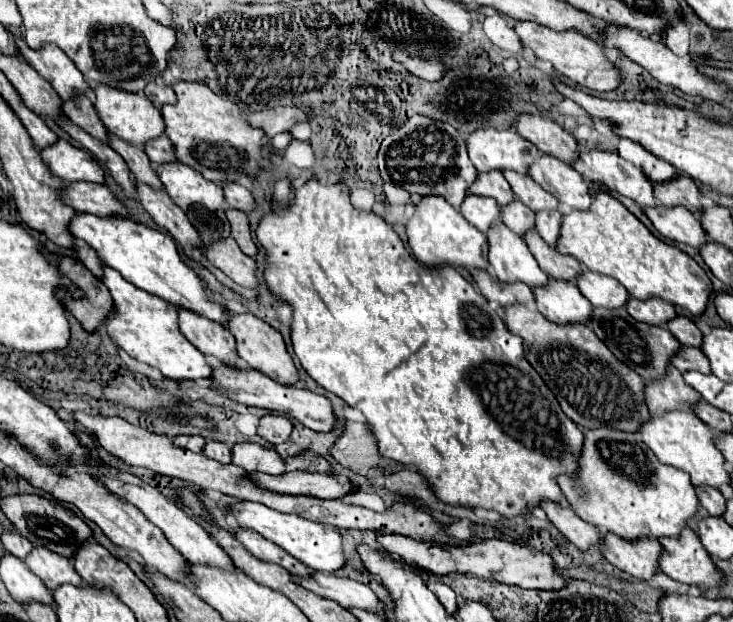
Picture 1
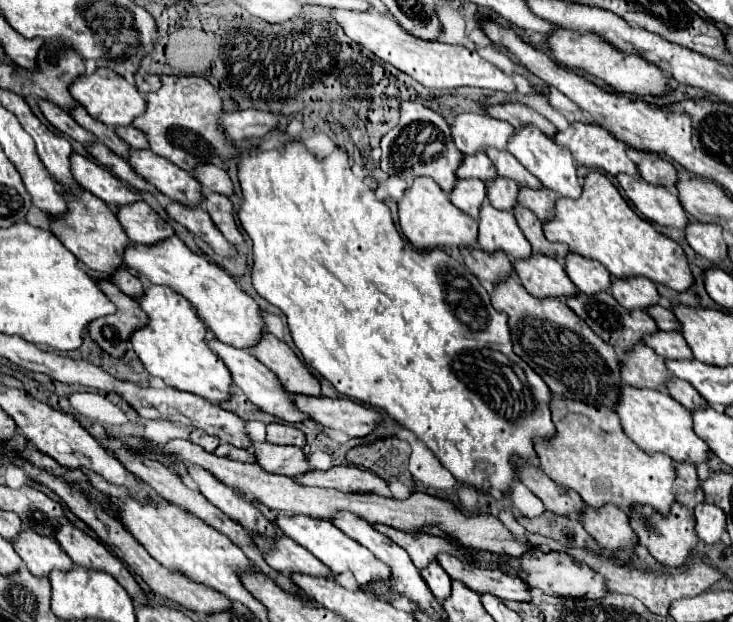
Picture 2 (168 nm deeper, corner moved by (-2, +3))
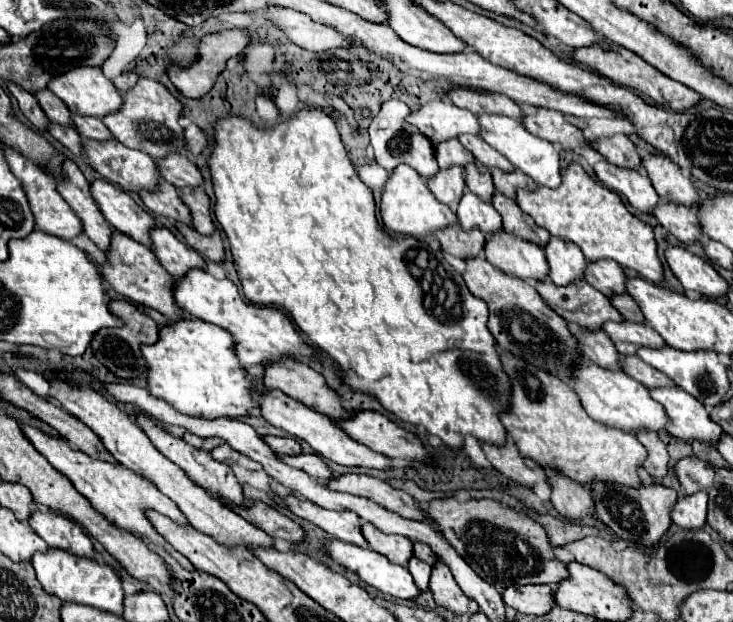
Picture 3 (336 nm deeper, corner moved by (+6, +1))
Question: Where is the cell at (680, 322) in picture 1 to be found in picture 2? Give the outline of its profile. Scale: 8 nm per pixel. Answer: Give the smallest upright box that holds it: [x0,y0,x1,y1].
[645,304,677,330]

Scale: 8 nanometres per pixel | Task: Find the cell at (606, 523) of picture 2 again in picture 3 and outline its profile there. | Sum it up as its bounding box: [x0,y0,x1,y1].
[549,472,595,520]

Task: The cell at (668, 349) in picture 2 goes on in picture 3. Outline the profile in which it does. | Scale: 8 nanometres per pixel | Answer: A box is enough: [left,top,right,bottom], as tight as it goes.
[603,322,667,356]

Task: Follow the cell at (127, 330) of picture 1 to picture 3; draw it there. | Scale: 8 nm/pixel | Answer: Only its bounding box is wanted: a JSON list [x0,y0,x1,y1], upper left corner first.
[141,316,263,418]

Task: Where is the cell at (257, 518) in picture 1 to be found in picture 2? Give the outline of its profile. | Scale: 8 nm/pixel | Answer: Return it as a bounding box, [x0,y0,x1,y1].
[275,516,391,586]

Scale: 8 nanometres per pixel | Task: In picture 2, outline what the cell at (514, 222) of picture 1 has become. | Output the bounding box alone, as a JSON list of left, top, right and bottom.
[485,176,517,212]

